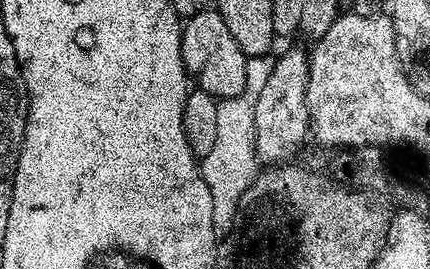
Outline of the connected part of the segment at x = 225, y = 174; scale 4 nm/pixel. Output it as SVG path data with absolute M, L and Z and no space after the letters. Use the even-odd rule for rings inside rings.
M272 53L260 54L246 60L246 87L237 96L220 99L217 103L218 128L215 145L200 159L201 178L211 188L213 227L218 236L229 233L239 208L239 200L257 179L259 159L255 148L255 103L271 76L275 58Z

